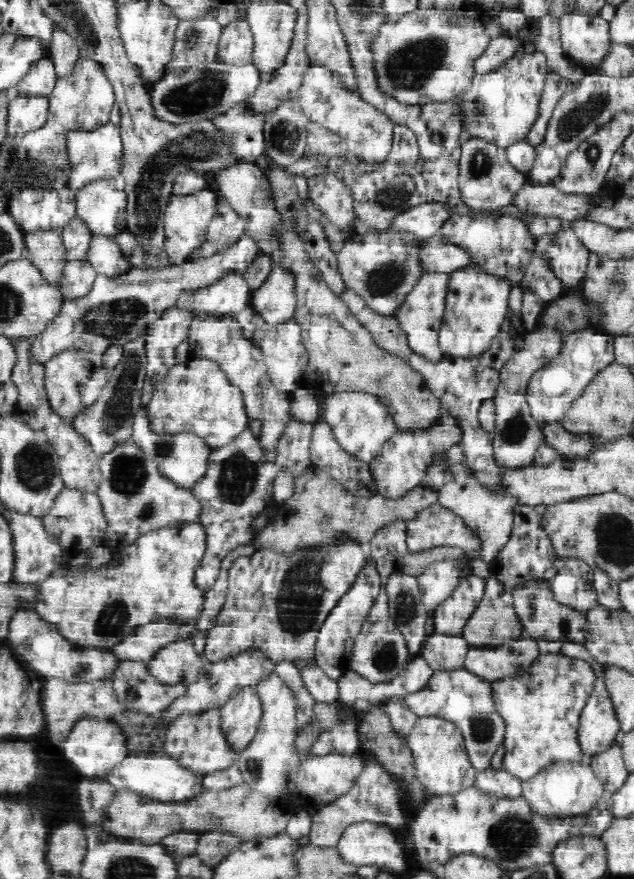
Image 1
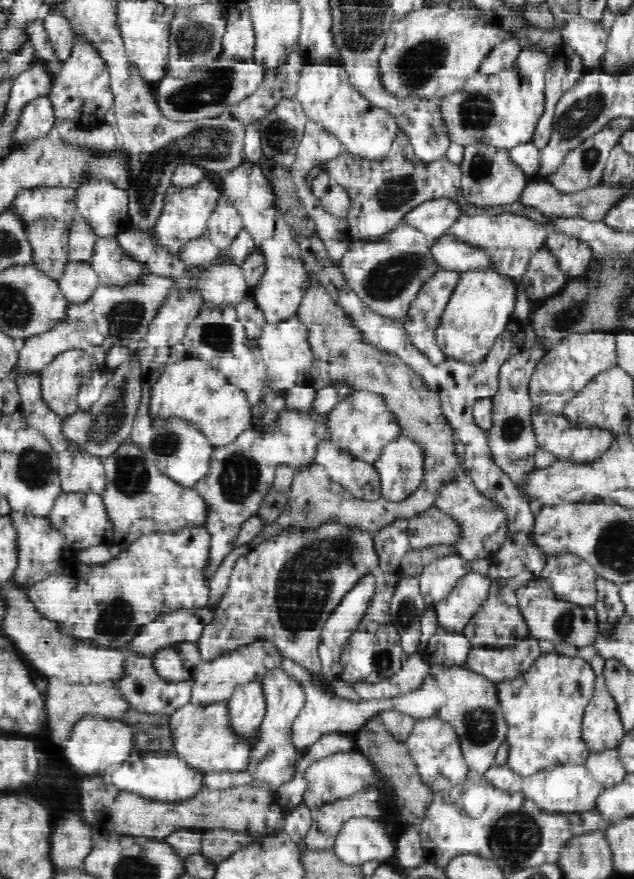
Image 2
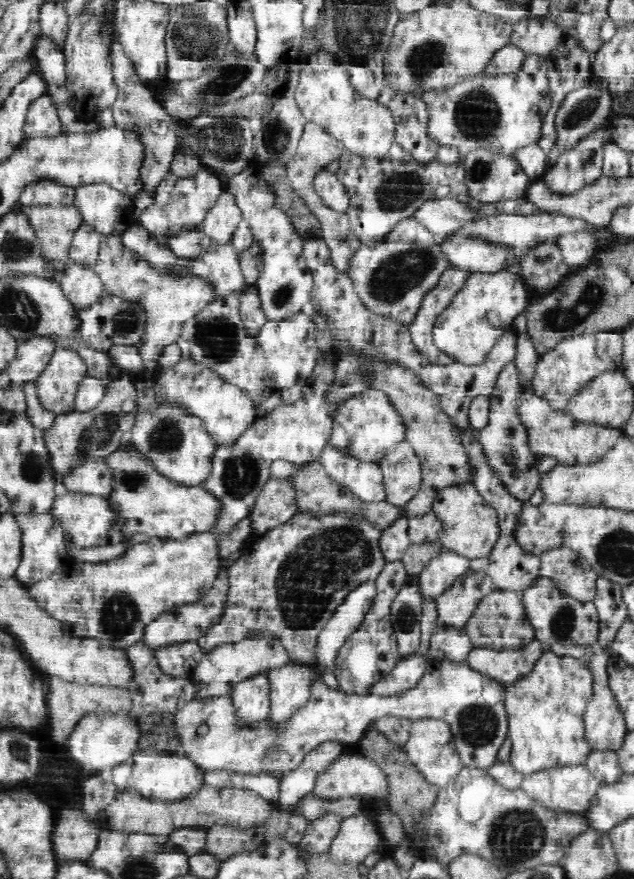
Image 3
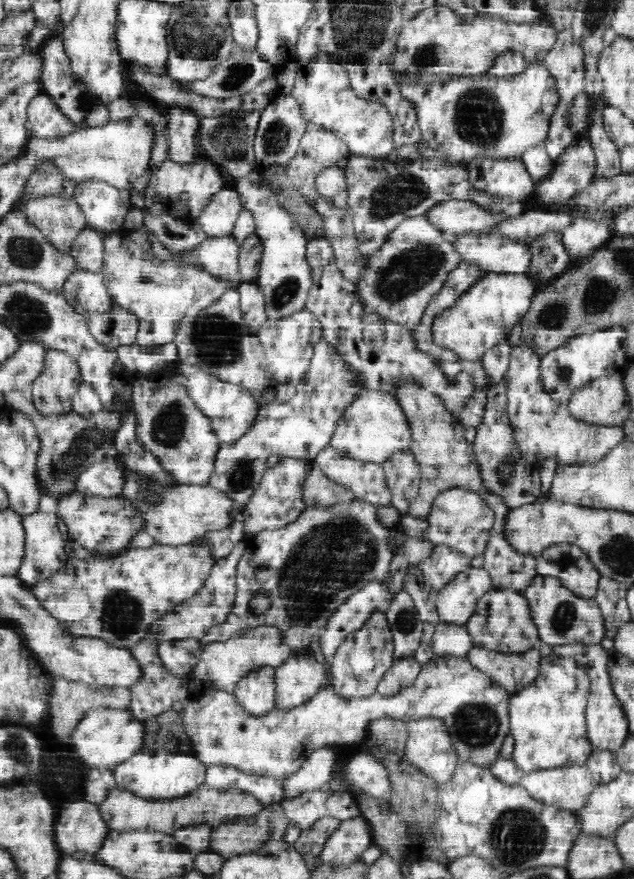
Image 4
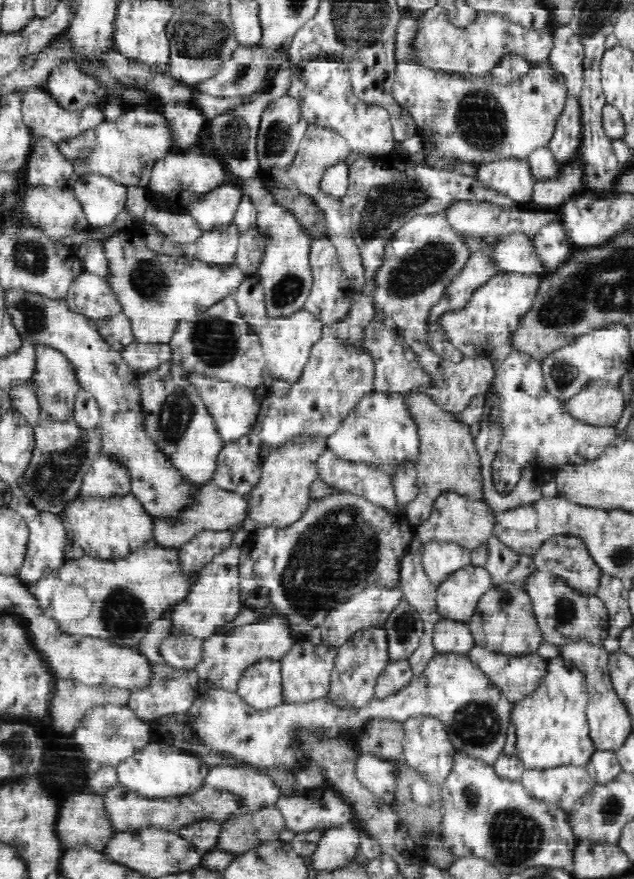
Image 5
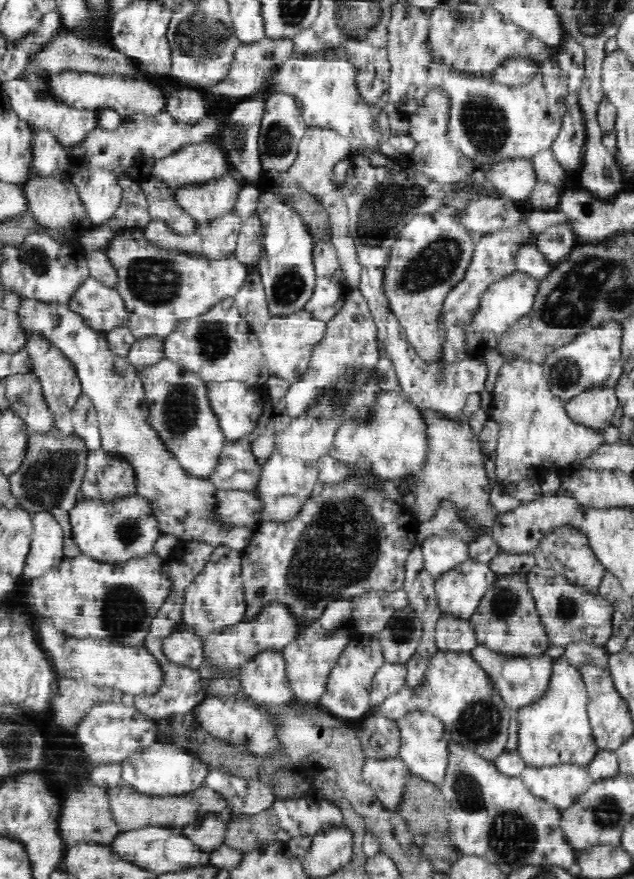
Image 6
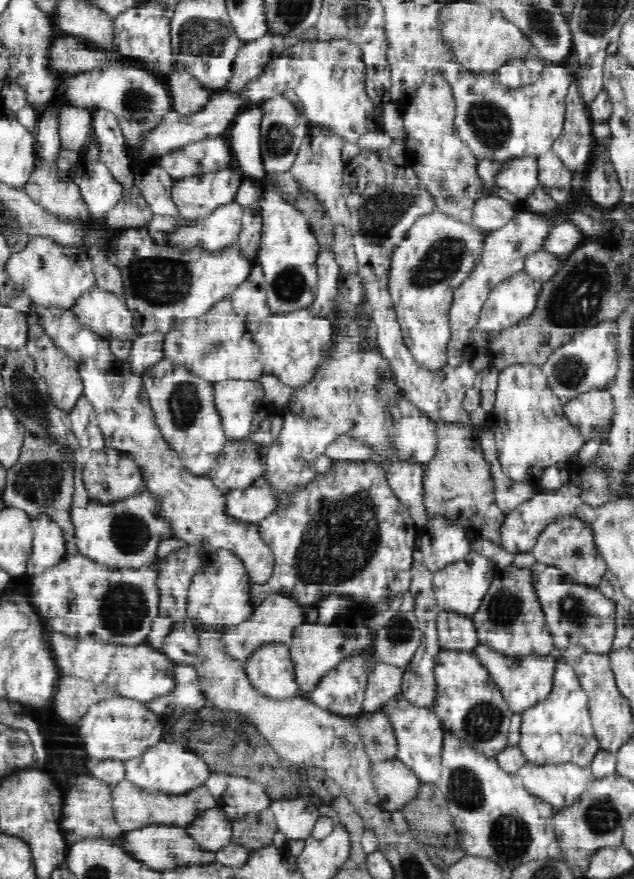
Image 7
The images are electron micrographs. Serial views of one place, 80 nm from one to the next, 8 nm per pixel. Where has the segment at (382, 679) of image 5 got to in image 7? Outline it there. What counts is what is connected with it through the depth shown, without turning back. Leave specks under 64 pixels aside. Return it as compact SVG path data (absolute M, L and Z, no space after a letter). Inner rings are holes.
M378 662L368 676L366 696L364 696L365 714L381 711L393 697L402 694L404 668Z

